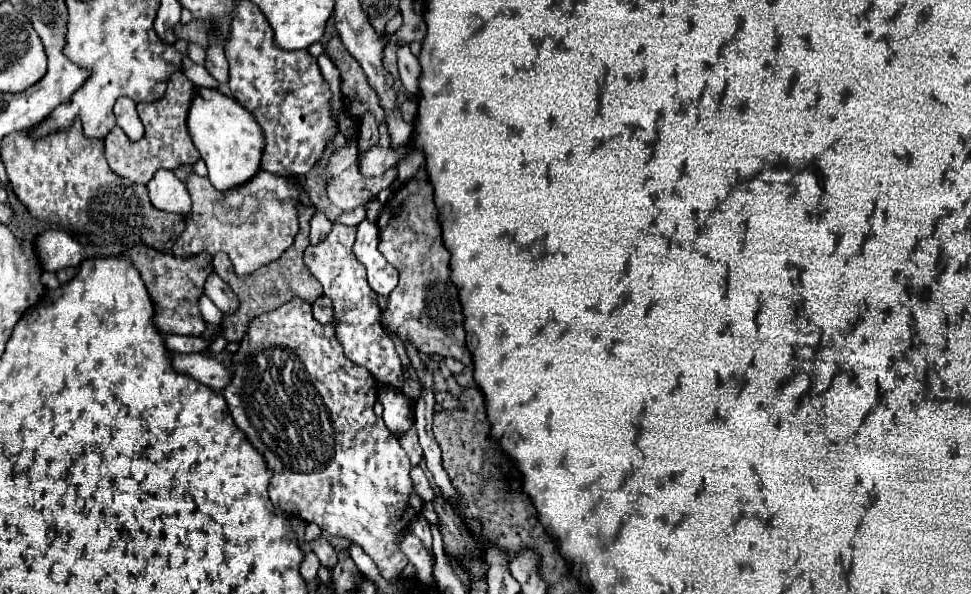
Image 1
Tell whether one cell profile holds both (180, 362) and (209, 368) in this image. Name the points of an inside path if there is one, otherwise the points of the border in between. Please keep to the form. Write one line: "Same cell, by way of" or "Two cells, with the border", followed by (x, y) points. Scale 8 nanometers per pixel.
Same cell, by way of (199, 362)

